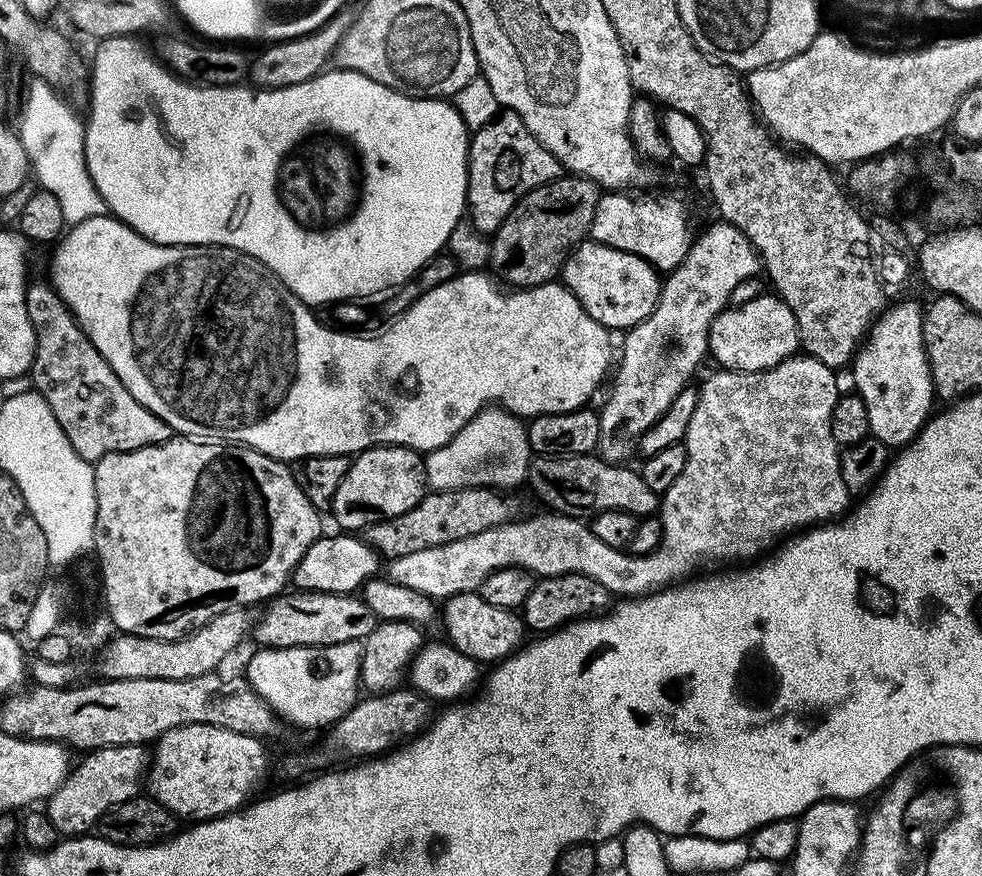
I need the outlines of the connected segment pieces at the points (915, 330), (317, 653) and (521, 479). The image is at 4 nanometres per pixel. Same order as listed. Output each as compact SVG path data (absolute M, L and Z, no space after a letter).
M912 300L885 307L873 323L851 365L855 395L866 402L870 433L889 449L899 450L924 429L933 415L934 389L924 345L924 308Z
M361 642L321 648L260 648L248 660L246 679L285 725L324 730L356 705L362 692L361 662Z
M499 406L484 408L446 446L424 456L426 478L429 489L482 488L516 490L528 479L528 466L534 459L528 444L528 430L525 421Z

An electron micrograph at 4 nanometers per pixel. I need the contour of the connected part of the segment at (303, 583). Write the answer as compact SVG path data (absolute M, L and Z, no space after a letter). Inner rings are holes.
M336 534L340 536L321 535L314 541L310 550L302 554L302 560L293 570L291 583L302 592L347 592L355 593L363 589L367 580L373 579L382 568L381 557L377 552L356 534Z

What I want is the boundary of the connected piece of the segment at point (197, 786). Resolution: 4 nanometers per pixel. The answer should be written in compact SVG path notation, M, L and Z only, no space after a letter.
M183 724L155 741L146 764L146 792L184 822L215 820L249 803L268 772L265 741L222 726Z

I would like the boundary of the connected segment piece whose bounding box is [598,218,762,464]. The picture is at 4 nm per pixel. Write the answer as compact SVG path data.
M720 218L717 219L717 224L712 224L704 233L697 235L692 241L692 248L686 254L686 258L682 258L682 262L678 267L676 267L672 272L667 273L666 279L663 281L661 290L660 290L660 300L654 306L654 310L650 313L646 319L642 322L638 322L633 326L633 328L627 329L626 335L628 336L624 340L624 349L619 349L618 352L618 363L614 368L614 375L611 377L612 380L612 389L608 392L608 397L604 400L604 405L601 408L598 408L598 415L600 417L600 429L598 430L598 455L601 460L609 460L611 464L619 464L621 462L627 461L629 458L628 455L631 452L635 453L638 448L638 441L640 435L643 434L646 430L650 430L654 426L654 422L658 422L658 418L662 418L662 414L666 414L666 410L674 402L674 398L678 398L678 394L684 388L689 387L692 375L696 372L696 367L703 362L704 356L709 355L708 350L708 331L710 326L714 322L714 318L718 313L723 312L729 307L732 291L734 286L738 286L738 282L743 280L753 279L757 275L756 271L759 273L762 268L762 261L760 256L756 252L756 247L746 238L746 234L742 234L742 230L738 230L738 226L728 223L727 220Z

